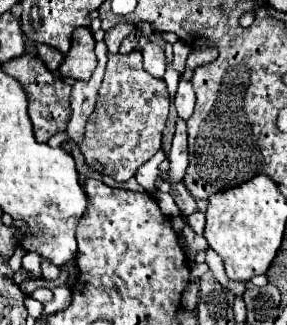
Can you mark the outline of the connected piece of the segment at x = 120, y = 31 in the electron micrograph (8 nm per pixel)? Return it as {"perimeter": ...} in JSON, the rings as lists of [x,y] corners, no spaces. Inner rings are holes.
{"perimeter":[[[128,23],[114,25],[114,27],[106,33],[106,37],[104,37],[104,41],[106,41],[106,45],[108,45],[108,53],[118,53],[118,47],[120,47],[122,39],[124,39],[130,31],[134,31],[134,27],[128,25]]]}

